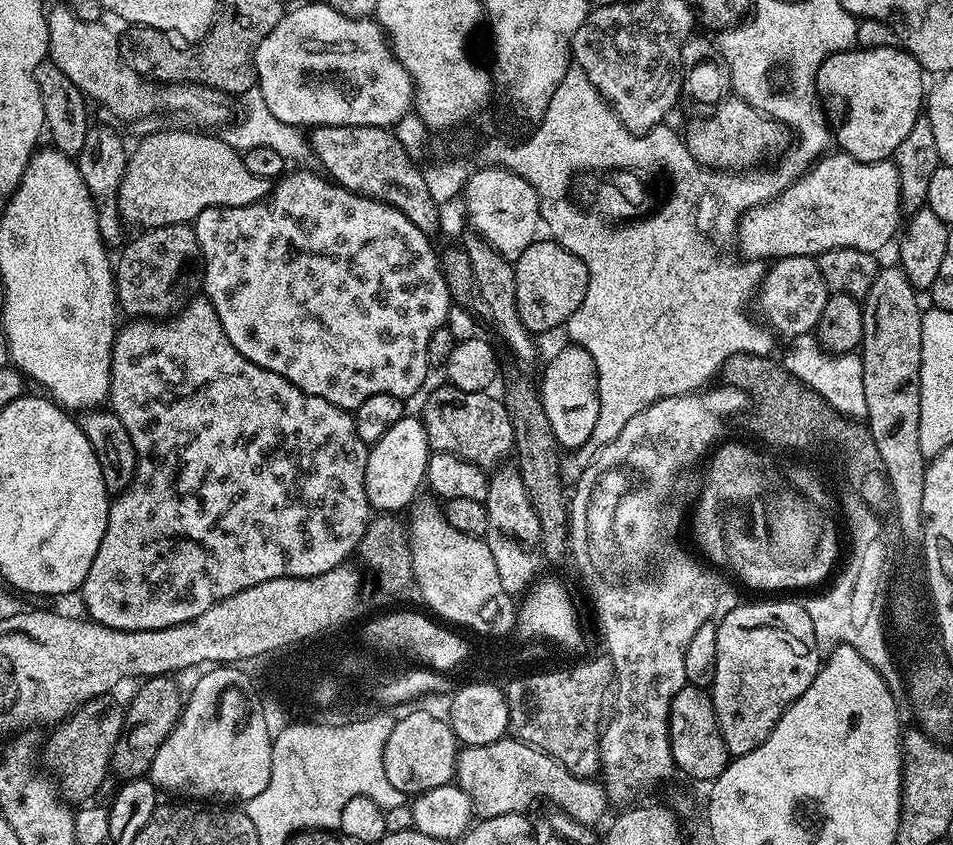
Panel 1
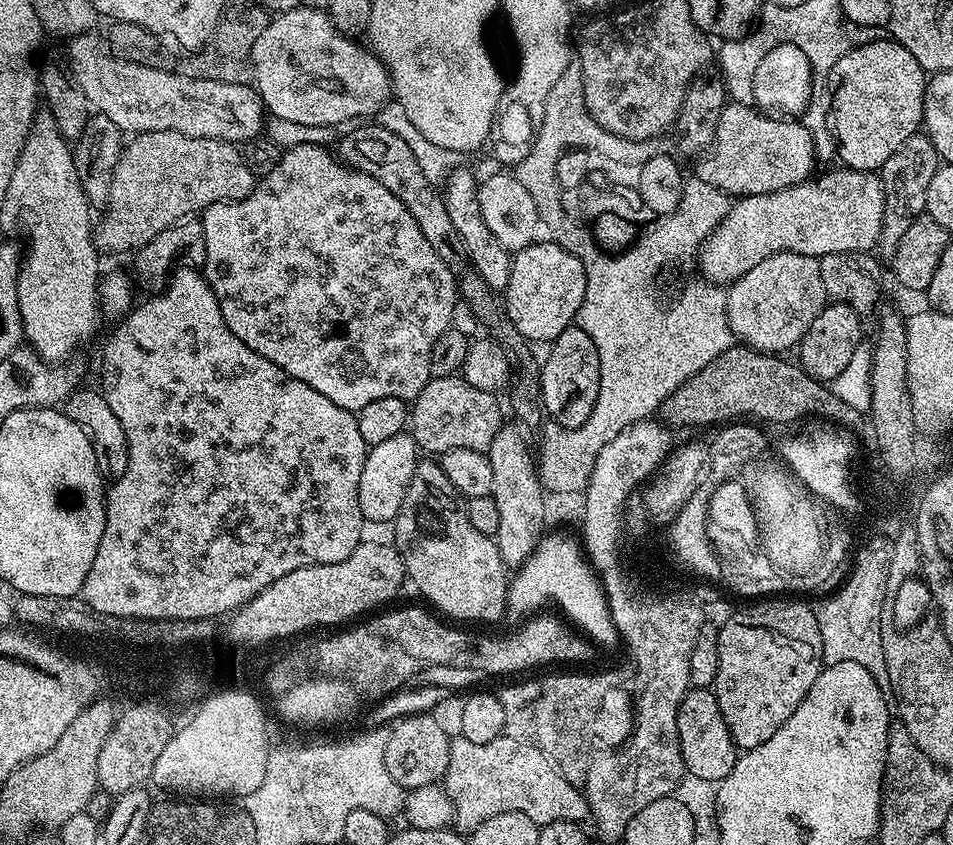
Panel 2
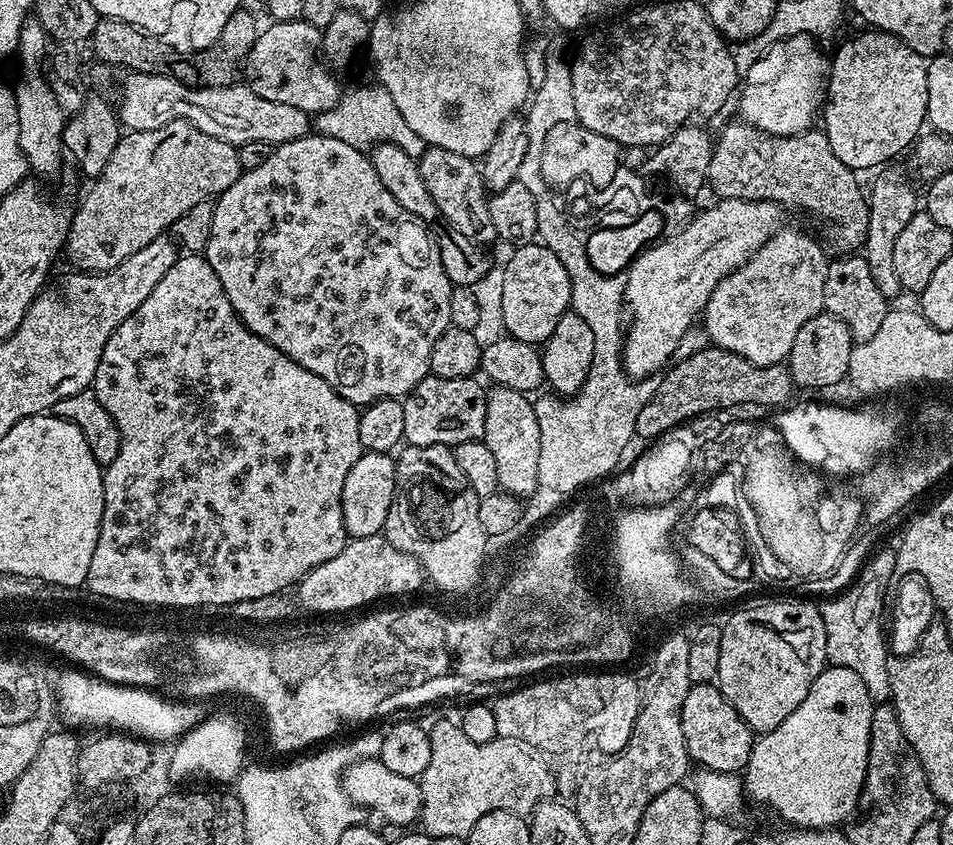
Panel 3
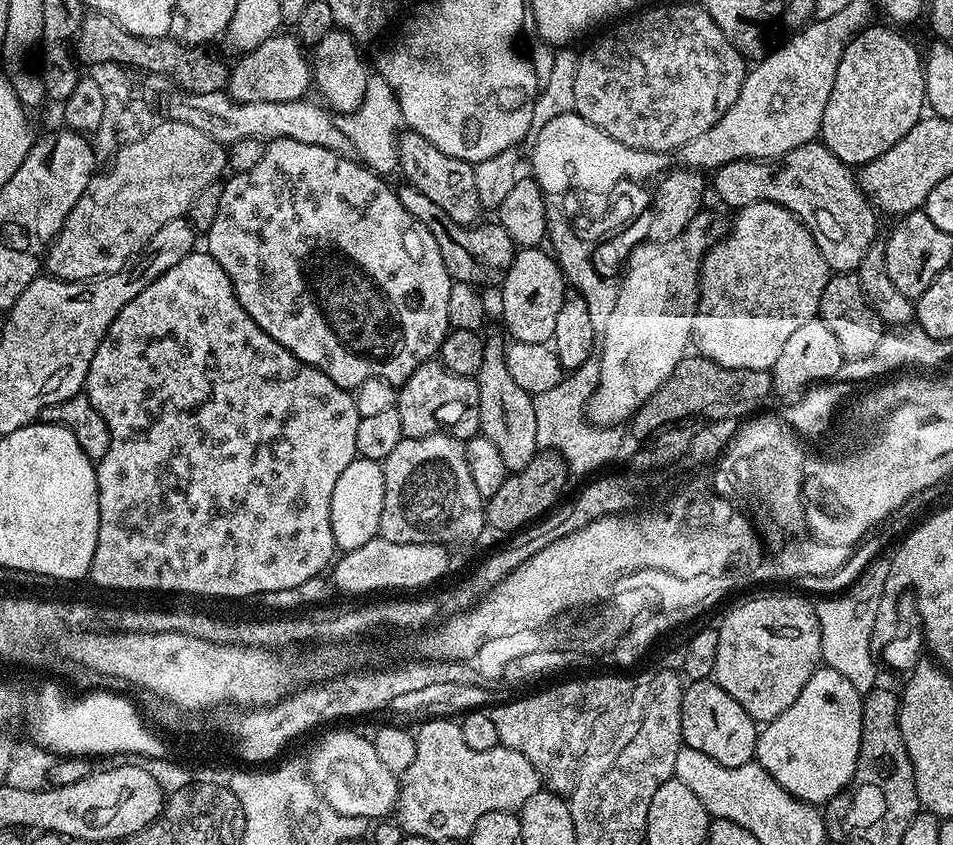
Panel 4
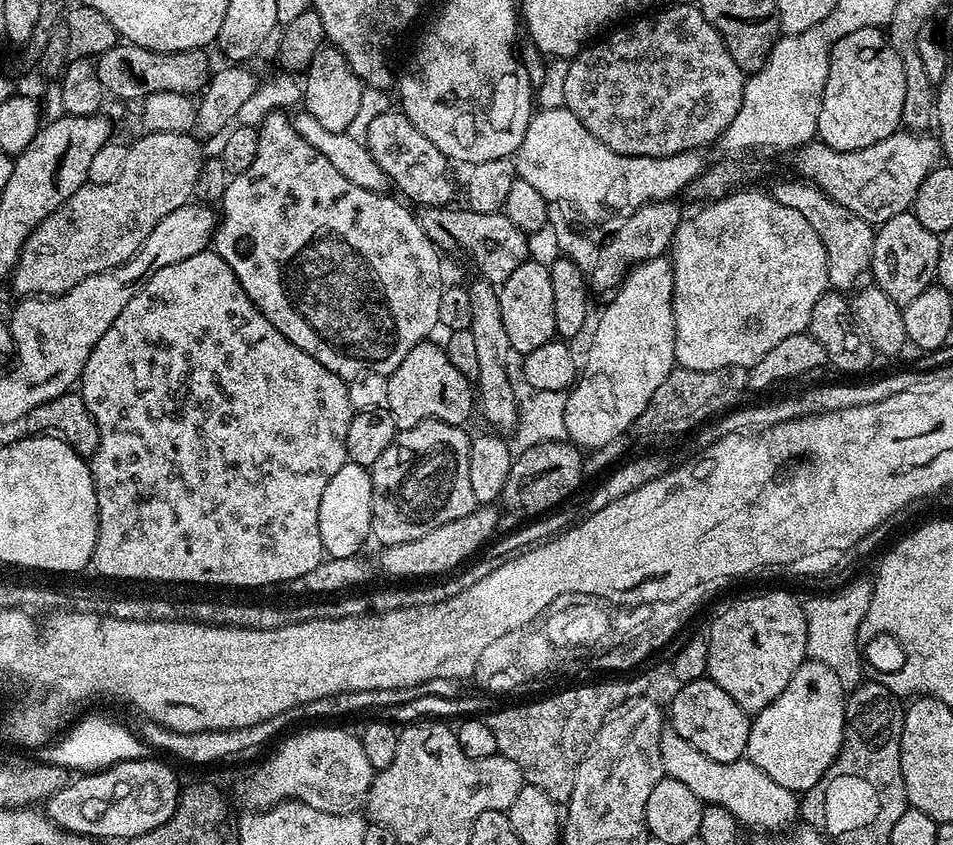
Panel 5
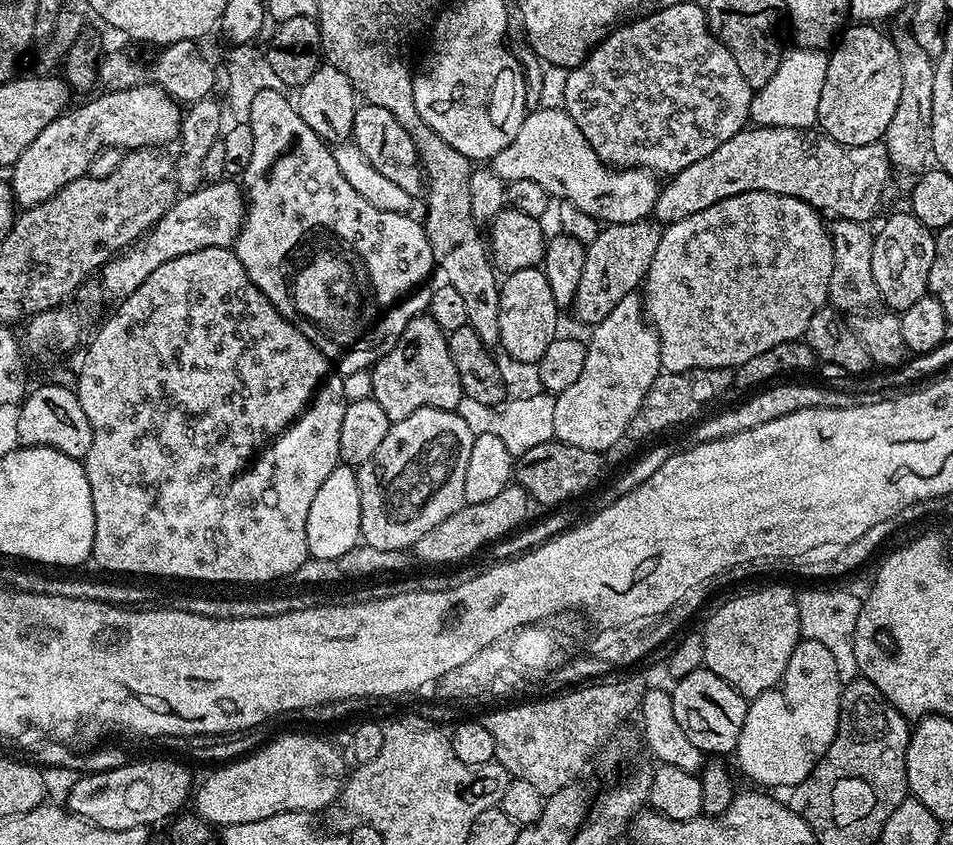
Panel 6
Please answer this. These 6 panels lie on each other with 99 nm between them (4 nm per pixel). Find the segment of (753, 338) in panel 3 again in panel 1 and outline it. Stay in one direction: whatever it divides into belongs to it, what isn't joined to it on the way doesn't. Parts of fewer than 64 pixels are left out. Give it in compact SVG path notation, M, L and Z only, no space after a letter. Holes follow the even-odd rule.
M787 256L776 260L765 271L762 287L758 292L758 304L768 315L767 323L785 338L807 336L822 318L822 310L829 298L829 290L815 259L811 256ZM773 267L773 268L772 268ZM772 324L773 325L772 325ZM776 328L777 329L776 329Z

